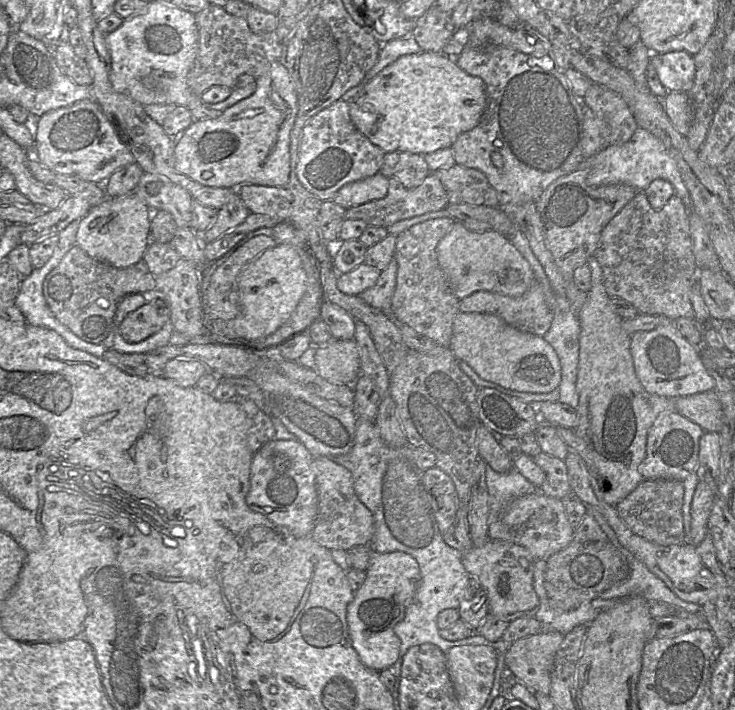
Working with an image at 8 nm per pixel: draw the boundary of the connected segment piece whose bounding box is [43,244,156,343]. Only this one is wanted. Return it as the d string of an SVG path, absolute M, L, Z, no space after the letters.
M77 244L45 278L44 298L55 317L77 336L101 343L111 333L120 302L132 293L156 289L155 275L144 260L128 268L116 268L89 256Z

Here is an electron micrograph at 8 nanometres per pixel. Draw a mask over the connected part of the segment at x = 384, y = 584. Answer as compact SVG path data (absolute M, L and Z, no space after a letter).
M400 551L372 554L365 572L366 579L363 585L355 591L353 600L347 606L347 623L352 645L363 664L380 672L397 661L400 639L393 628L404 618L406 606L415 594L421 574L416 560L409 554Z

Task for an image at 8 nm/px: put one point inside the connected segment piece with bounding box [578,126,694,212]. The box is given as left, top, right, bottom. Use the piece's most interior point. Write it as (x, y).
(643, 158)

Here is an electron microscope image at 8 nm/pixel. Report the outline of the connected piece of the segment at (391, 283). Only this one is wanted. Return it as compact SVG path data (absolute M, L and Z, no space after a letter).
M393 258L387 268L381 272L376 284L359 296L374 308L384 312L390 311L397 282L397 270L398 265Z

